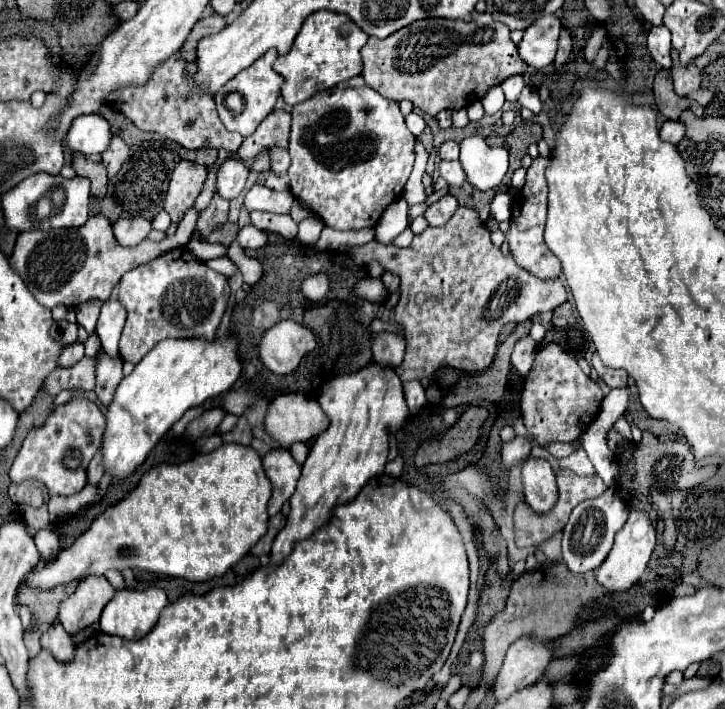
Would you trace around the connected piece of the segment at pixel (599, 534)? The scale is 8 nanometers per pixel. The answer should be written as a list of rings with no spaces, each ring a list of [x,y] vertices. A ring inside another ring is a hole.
[[[609,487],[603,495],[579,503],[573,509],[563,529],[563,561],[569,567],[569,571],[587,573],[601,567],[601,563],[605,561],[605,557],[613,547],[615,533],[627,521],[627,515],[629,515],[629,507],[625,499],[621,499],[621,493],[617,491],[617,487]]]

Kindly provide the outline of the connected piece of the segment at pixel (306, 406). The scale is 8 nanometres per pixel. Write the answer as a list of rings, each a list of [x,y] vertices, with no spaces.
[[[285,393],[271,401],[265,427],[281,445],[291,445],[317,437],[329,427],[329,419],[325,419],[313,397],[309,399],[305,393]]]

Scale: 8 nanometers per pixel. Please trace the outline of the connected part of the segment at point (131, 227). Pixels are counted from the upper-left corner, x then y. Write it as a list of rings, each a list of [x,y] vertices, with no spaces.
[[[133,217],[133,219],[119,219],[115,225],[115,237],[123,247],[133,247],[137,243],[141,243],[149,231],[151,231],[151,223],[143,217]]]

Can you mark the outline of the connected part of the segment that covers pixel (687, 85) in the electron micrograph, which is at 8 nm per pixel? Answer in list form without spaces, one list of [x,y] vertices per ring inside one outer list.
[[[671,51],[671,61],[673,61],[671,75],[673,75],[673,83],[675,83],[677,95],[685,97],[685,95],[697,91],[701,87],[701,71],[693,63],[681,65],[677,51]]]

